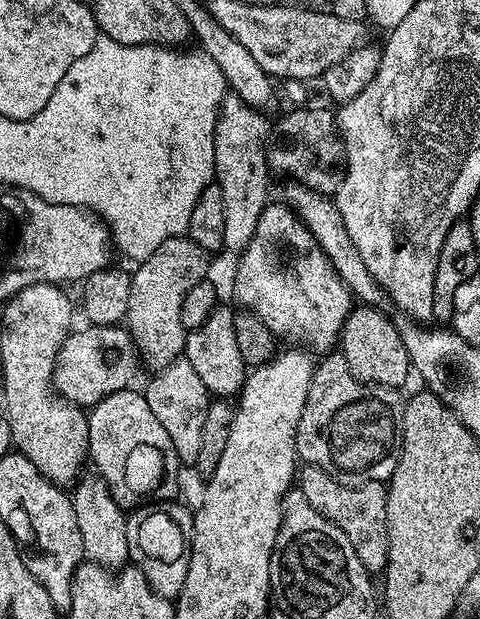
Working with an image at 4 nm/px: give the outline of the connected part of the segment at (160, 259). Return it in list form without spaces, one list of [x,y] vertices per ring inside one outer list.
[[[185,234],[174,236],[162,245],[146,260],[133,268],[130,284],[132,294],[128,296],[126,319],[134,323],[172,323],[180,324],[182,299],[192,289],[192,285],[207,278],[206,270],[210,263],[208,253],[196,245]]]

